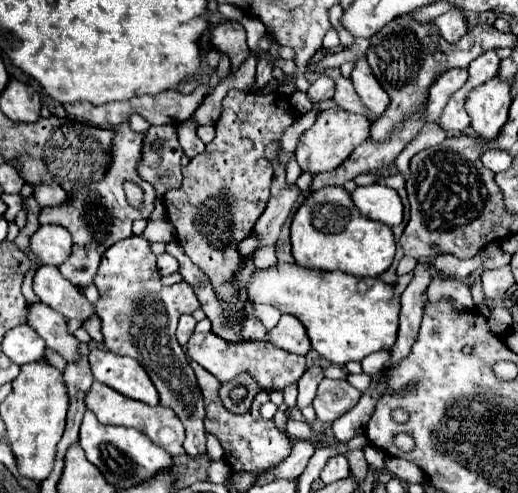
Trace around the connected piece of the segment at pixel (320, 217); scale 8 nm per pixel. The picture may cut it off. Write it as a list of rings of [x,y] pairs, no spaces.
[[[321,188],[319,192],[311,192],[293,216],[291,254],[297,264],[307,268],[341,270],[359,278],[377,278],[393,262],[395,240],[387,224],[361,216],[343,188]]]

